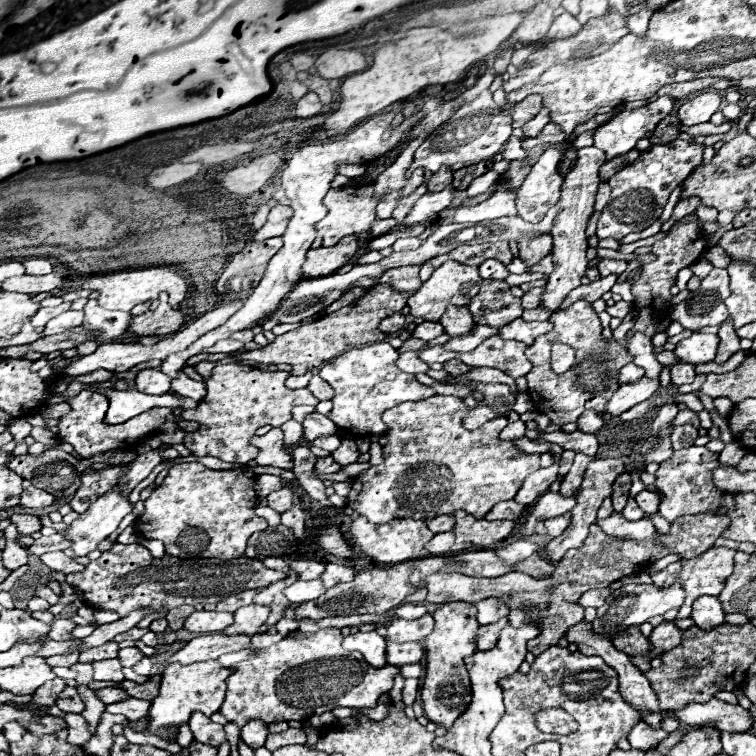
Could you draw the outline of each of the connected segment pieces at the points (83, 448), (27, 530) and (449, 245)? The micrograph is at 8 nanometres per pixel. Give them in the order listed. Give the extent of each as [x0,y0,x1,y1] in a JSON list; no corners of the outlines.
[[58,389,172,457],[10,515,42,535],[412,223,462,265]]

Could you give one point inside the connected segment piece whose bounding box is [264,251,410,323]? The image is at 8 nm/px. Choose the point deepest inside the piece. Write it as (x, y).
(307, 299)

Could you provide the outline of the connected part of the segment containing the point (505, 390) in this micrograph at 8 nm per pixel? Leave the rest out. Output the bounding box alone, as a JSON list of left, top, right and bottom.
[464,385,516,429]

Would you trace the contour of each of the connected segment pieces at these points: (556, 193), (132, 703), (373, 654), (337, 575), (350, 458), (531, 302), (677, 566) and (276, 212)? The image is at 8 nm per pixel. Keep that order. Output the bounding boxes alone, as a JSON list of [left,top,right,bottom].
[[515,143,566,223],[106,697,150,721],[342,631,386,667],[322,563,356,587],[332,435,358,467],[522,289,542,309],[652,547,736,619],[256,205,292,241]]

